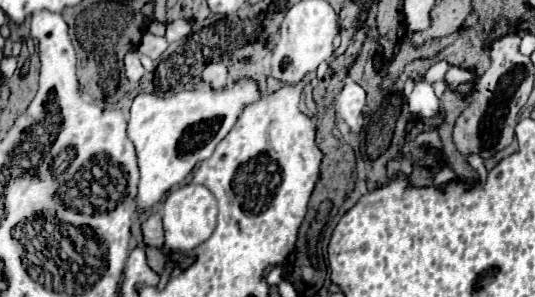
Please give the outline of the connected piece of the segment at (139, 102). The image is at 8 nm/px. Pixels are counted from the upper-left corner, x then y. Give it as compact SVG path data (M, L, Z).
M242 78L242 80L234 82L232 86L218 90L218 92L214 92L210 88L202 88L202 90L178 92L168 98L158 98L156 94L136 94L132 100L132 106L130 106L130 118L128 118L128 128L126 128L128 138L132 140L132 144L136 148L136 158L138 158L138 168L140 168L136 216L146 212L154 204L158 204L170 192L172 186L180 184L194 170L196 164L206 160L214 152L218 142L232 130L238 116L242 114L242 108L256 102L258 98L260 98L258 84L250 78Z

